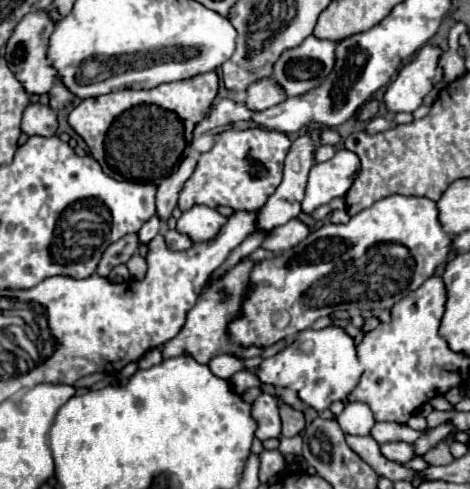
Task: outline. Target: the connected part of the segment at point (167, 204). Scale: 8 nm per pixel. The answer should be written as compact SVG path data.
M185 156L181 160L181 164L177 166L177 170L165 178L159 188L157 188L157 196L155 196L155 202L157 202L157 216L163 224L167 224L167 220L171 218L171 212L175 210L177 206L177 194L183 186L183 182L189 178L189 174L193 172L193 166L195 166L195 156Z

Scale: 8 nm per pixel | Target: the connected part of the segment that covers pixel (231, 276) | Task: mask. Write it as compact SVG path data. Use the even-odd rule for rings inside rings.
M245 258L231 272L227 272L225 278L221 278L213 286L201 290L201 294L197 298L197 304L187 312L187 322L183 324L183 330L179 332L179 336L175 336L173 340L169 340L165 344L163 358L173 358L173 356L181 356L183 352L189 352L199 364L209 364L209 360L217 354L237 354L241 358L253 358L253 356L259 356L263 352L263 350L257 350L255 346L249 348L249 350L235 348L227 338L227 322L239 312L241 296L247 290L249 270L253 268L253 264L255 262Z

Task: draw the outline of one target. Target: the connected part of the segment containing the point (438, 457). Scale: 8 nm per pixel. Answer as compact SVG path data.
M439 442L437 446L433 446L425 456L423 460L429 464L429 466L441 466L441 464L449 464L453 462L453 456L449 452L449 444L447 442Z

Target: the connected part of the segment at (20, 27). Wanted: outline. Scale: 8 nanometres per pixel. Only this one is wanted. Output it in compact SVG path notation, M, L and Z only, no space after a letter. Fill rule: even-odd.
M39 10L39 12L31 12L27 14L15 28L13 36L7 42L7 64L13 70L13 74L17 76L17 80L23 84L27 94L47 94L51 90L51 86L55 84L55 74L53 74L53 66L49 66L47 60L47 44L49 44L49 36L55 28L55 20L51 18L49 10Z

